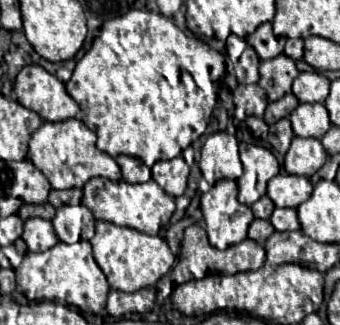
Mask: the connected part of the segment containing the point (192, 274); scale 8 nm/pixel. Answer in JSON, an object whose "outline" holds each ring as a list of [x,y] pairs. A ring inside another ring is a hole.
{"outline":[[[196,223],[190,225],[184,231],[184,239],[182,239],[182,251],[180,251],[176,264],[172,269],[172,281],[175,285],[180,285],[190,281],[190,279],[203,279],[207,275],[234,275],[240,271],[256,271],[264,265],[266,259],[266,252],[264,247],[260,247],[258,243],[254,243],[252,239],[244,239],[238,245],[232,245],[224,251],[212,247],[208,243],[206,231]]]}

